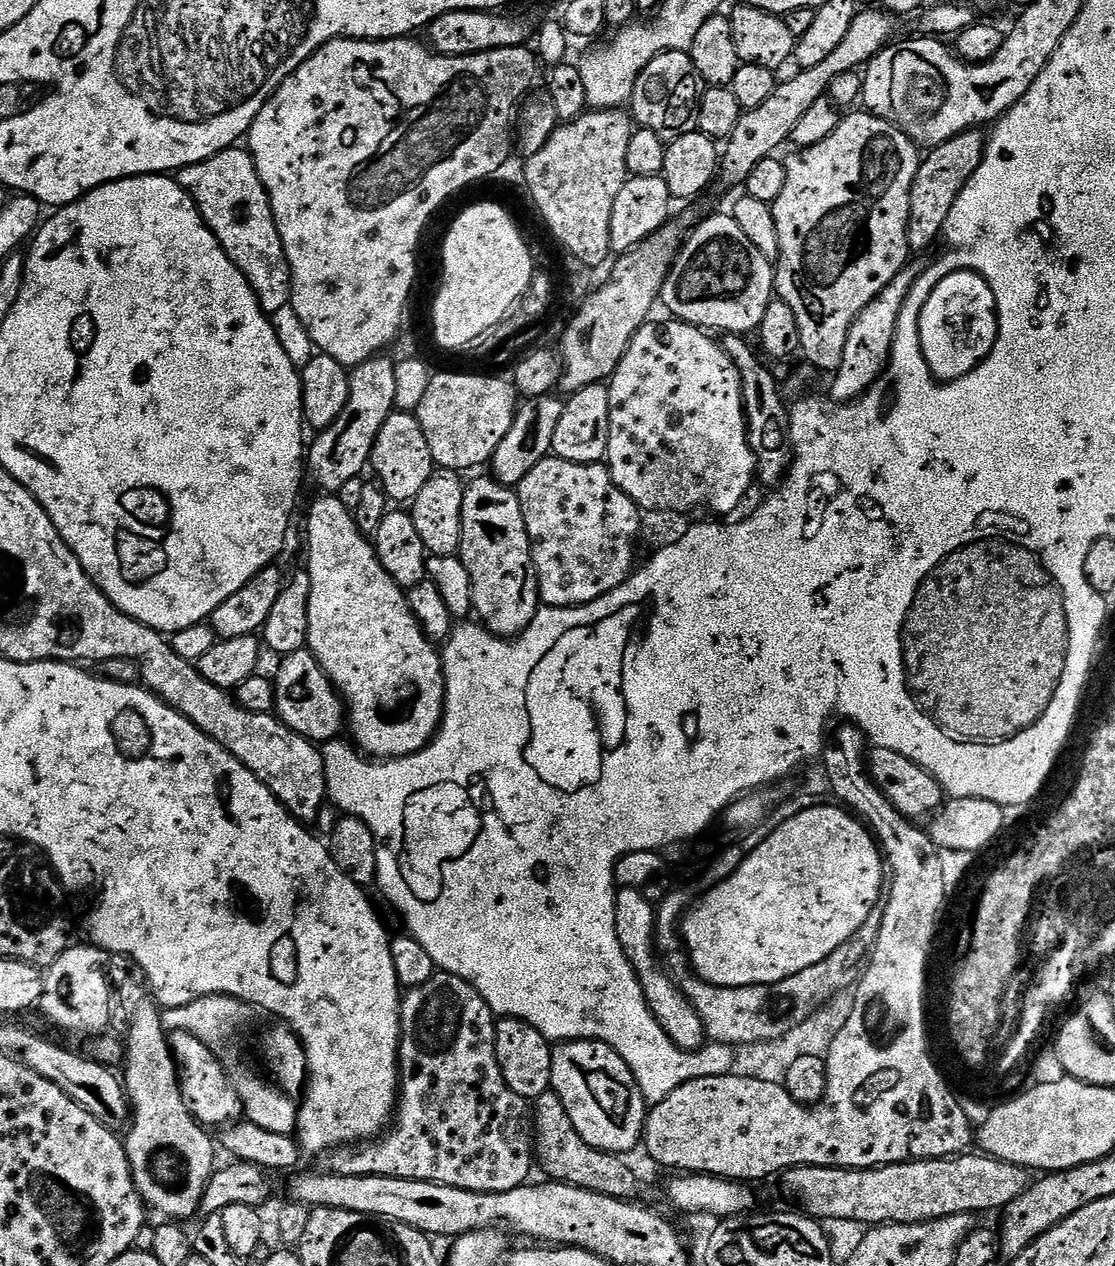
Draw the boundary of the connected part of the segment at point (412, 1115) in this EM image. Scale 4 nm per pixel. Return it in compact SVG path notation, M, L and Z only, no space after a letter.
M436 970L428 981L417 988L407 989L400 1001L400 1050L398 1053L398 1075L400 1091L398 1093L398 1107L394 1112L394 1123L375 1142L368 1142L360 1146L345 1146L335 1149L319 1157L319 1167L325 1172L334 1174L354 1174L355 1176L389 1176L390 1178L406 1178L418 1182L434 1182L442 1186L454 1186L458 1190L474 1190L475 1192L505 1192L515 1188L523 1188L529 1183L528 1176L534 1170L533 1153L533 1113L530 1111L529 1101L523 1100L502 1078L502 1070L498 1066L498 1058L494 1050L497 1017L486 1006L482 994L470 986L462 978L449 972Z

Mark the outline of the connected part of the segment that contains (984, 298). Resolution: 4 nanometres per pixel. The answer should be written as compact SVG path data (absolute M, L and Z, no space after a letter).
M960 269L940 280L924 304L923 310L920 311L919 320L920 345L932 375L942 382L947 382L964 377L970 370L976 368L993 349L994 342L997 340L998 320L996 299L984 276L968 269Z

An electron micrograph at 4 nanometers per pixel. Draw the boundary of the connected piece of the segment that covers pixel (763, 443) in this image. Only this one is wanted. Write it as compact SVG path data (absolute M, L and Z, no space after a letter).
M728 334L723 337L724 352L732 359L740 371L742 394L744 395L744 416L748 420L748 441L756 455L756 474L759 483L776 486L787 476L792 467L792 437L788 435L789 405L784 405L780 397L781 385L772 376L771 367L758 355L757 349L747 344L740 334Z

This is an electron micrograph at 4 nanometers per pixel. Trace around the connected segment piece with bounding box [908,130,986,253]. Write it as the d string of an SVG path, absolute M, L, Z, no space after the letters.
M980 130L963 132L946 142L942 142L937 148L931 149L921 159L920 169L916 171L916 177L910 190L910 218L908 219L908 246L913 253L924 252L937 239L941 239L946 218L950 218L950 210L954 210L954 202L958 194L970 182L974 170L984 157L986 143L985 133Z

